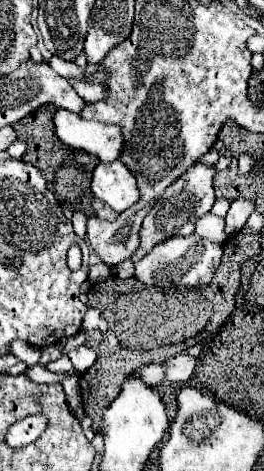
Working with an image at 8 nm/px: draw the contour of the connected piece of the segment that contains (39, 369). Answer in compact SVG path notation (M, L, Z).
M32 366L26 370L26 376L34 382L46 382L46 384L56 384L56 382L62 382L66 374L52 374L48 372L44 366Z

